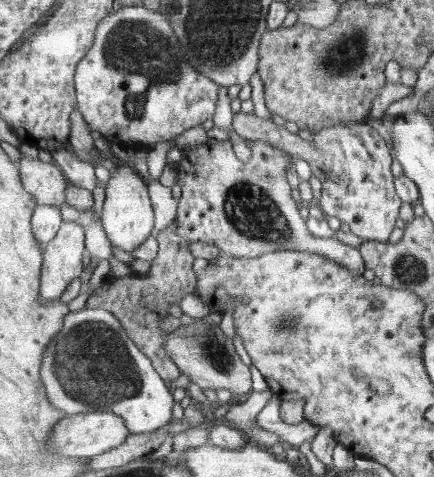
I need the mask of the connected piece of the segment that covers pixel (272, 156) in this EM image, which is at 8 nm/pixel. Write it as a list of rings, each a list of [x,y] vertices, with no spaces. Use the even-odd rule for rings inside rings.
[[[245,138],[249,140],[249,145],[253,150],[253,158],[244,164],[244,161],[238,160],[238,157],[234,158],[234,142],[231,140],[225,140],[218,142],[215,139],[209,139],[208,142],[201,144],[200,146],[187,146],[183,148],[182,157],[180,162],[176,162],[176,173],[178,174],[177,184],[182,190],[182,197],[179,199],[179,209],[176,221],[179,222],[178,234],[181,234],[185,239],[188,239],[192,244],[198,241],[204,241],[213,245],[217,245],[225,253],[225,255],[237,256],[243,259],[254,259],[258,258],[266,253],[271,253],[280,250],[302,250],[304,252],[313,252],[314,254],[322,254],[326,258],[330,258],[334,262],[340,263],[342,266],[346,266],[354,274],[364,274],[366,272],[367,266],[365,265],[365,260],[361,250],[359,248],[354,248],[354,246],[348,246],[344,242],[336,239],[335,236],[319,236],[312,231],[312,226],[310,225],[309,219],[304,220],[302,212],[300,212],[300,206],[296,204],[296,200],[292,198],[292,186],[288,180],[287,170],[291,168],[292,164],[297,161],[296,157],[289,155],[278,148],[272,147],[271,144],[264,142],[263,140],[251,140],[250,138]]]

